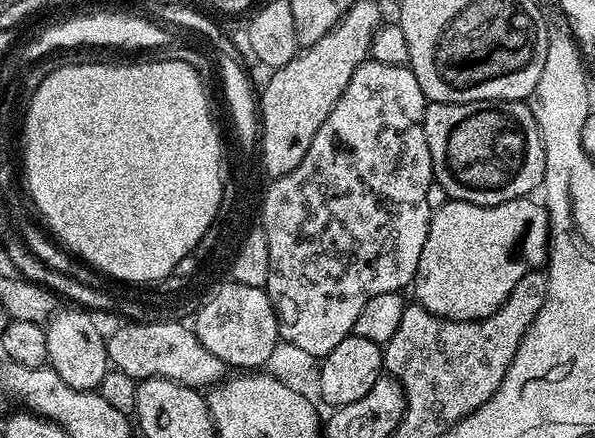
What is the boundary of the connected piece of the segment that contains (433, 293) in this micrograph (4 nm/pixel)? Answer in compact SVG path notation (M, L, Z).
M534 198L509 200L496 206L480 206L479 204L464 202L463 200L447 199L444 206L433 209L430 217L428 238L424 242L424 250L420 254L420 266L416 266L416 274L414 275L414 283L412 285L413 299L421 304L423 308L427 308L432 314L443 316L449 320L483 320L488 318L488 314L495 312L510 297L516 282L520 282L520 278L524 278L524 274L541 269L547 263L550 244L550 213L546 211L539 201L537 204Z

